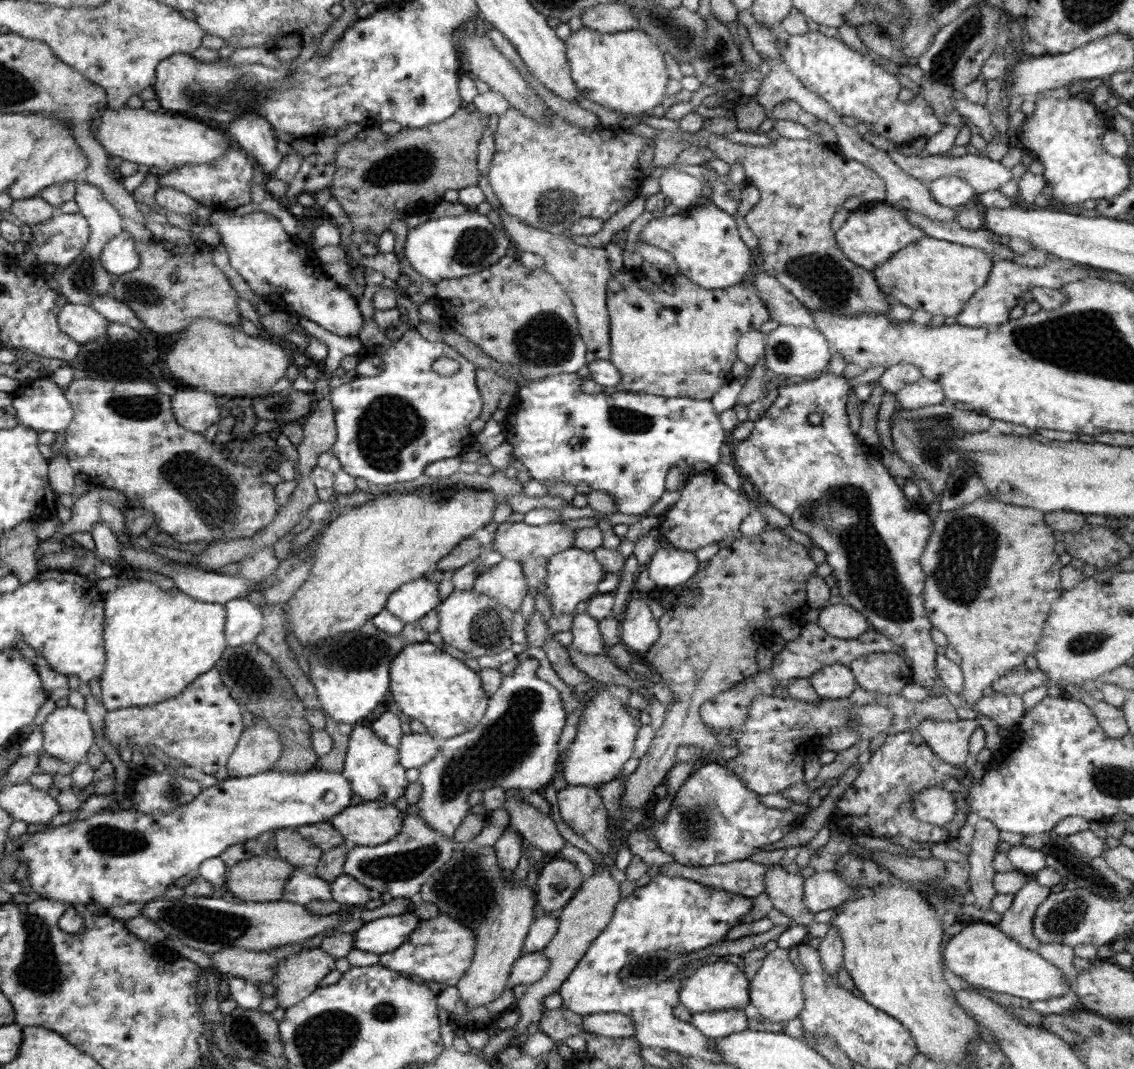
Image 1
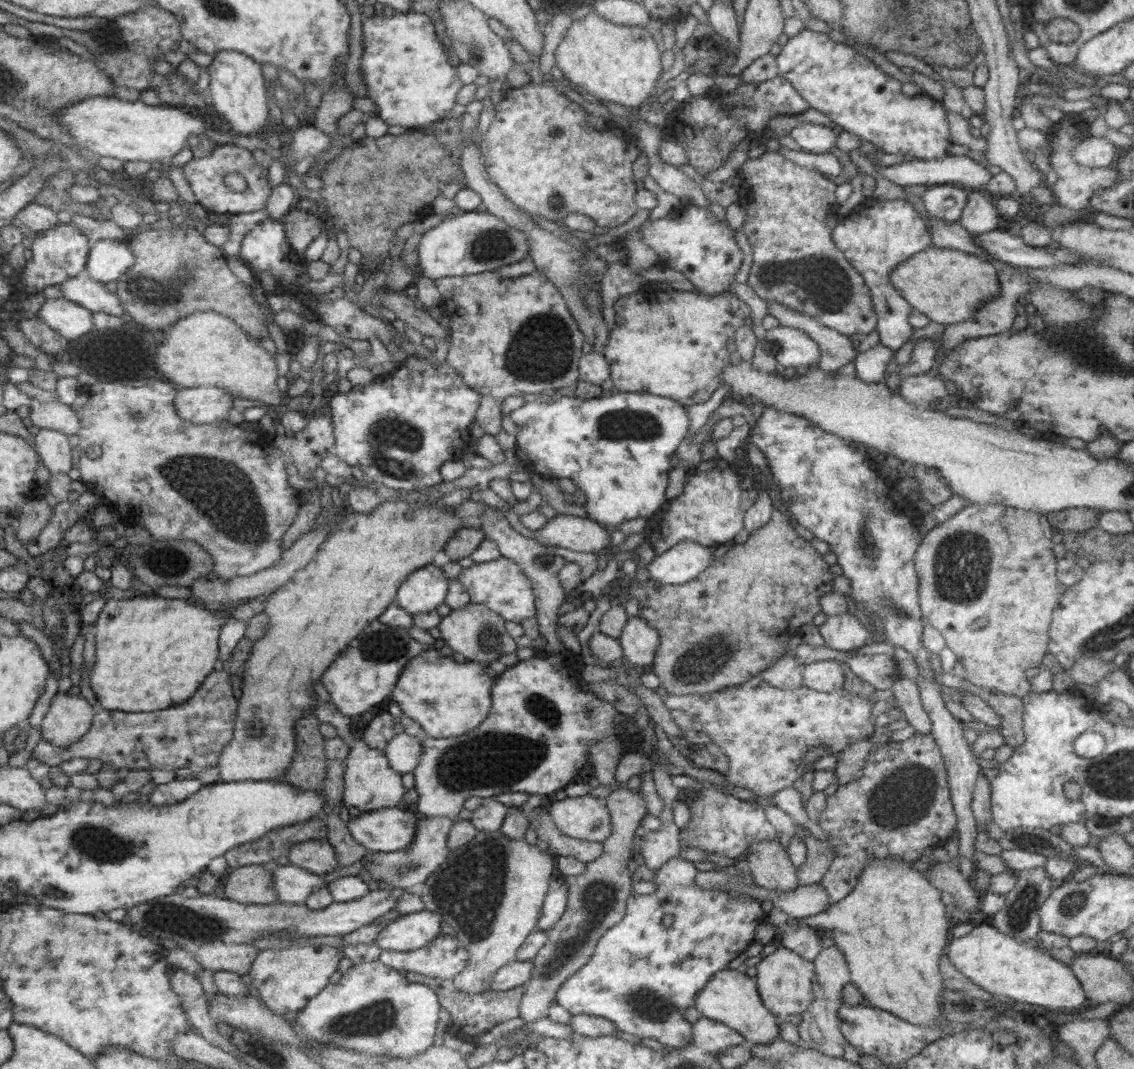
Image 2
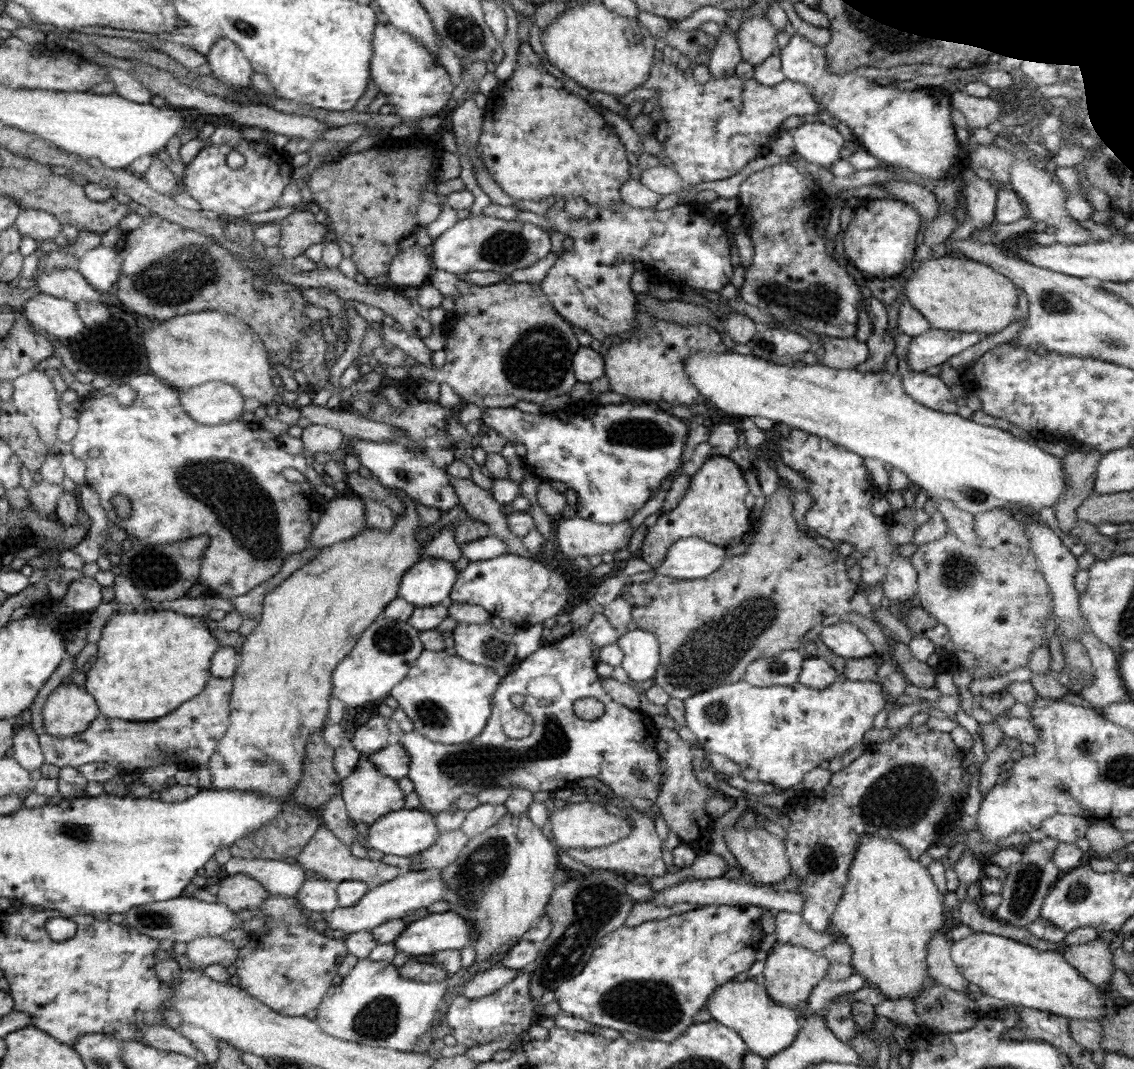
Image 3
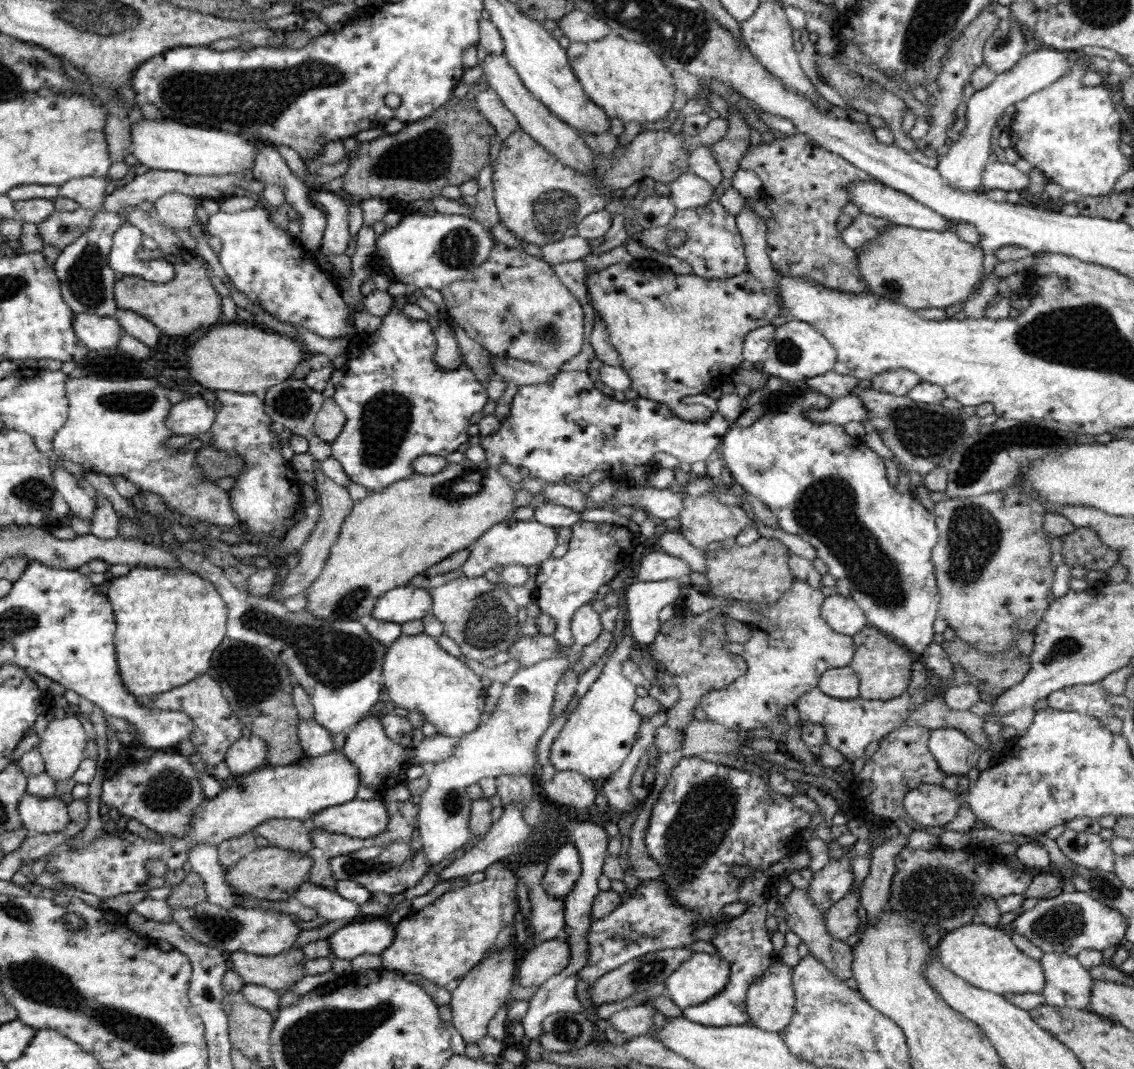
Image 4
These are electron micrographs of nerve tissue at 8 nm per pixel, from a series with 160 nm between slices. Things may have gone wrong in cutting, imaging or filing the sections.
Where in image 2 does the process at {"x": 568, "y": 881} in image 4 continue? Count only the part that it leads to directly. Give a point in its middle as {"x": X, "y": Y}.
{"x": 555, "y": 905}

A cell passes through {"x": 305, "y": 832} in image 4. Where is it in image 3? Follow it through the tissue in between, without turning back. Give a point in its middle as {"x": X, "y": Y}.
{"x": 326, "y": 856}

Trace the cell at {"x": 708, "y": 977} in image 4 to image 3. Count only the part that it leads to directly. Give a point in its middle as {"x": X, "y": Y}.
{"x": 746, "y": 1007}

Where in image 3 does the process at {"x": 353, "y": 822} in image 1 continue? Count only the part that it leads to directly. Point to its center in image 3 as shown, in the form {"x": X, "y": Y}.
{"x": 406, "y": 833}

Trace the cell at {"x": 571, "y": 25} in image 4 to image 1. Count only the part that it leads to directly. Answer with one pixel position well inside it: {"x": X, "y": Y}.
{"x": 607, "y": 17}

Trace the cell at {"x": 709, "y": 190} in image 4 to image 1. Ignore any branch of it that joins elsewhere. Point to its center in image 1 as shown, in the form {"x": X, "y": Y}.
{"x": 683, "y": 190}

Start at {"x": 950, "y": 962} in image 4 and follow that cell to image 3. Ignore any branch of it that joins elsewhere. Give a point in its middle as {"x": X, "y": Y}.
{"x": 1030, "y": 978}

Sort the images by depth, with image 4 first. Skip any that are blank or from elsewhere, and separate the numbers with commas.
4, 1, 2, 3

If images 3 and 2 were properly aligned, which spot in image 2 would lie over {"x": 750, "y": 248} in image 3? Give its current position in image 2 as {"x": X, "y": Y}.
{"x": 750, "y": 248}

